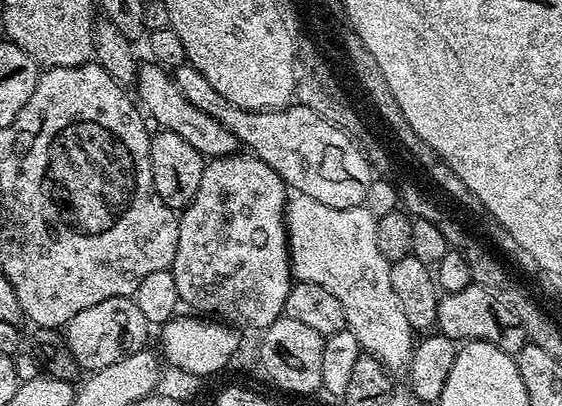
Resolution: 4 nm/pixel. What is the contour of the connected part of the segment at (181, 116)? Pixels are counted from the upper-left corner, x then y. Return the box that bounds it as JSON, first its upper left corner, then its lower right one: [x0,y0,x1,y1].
[135,61,239,160]

